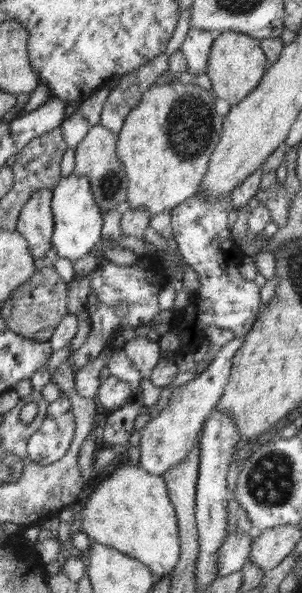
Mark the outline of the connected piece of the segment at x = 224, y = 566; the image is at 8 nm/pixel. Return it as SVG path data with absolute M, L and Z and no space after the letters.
M252 533L229 534L218 549L218 577L241 571L243 563L250 557Z

